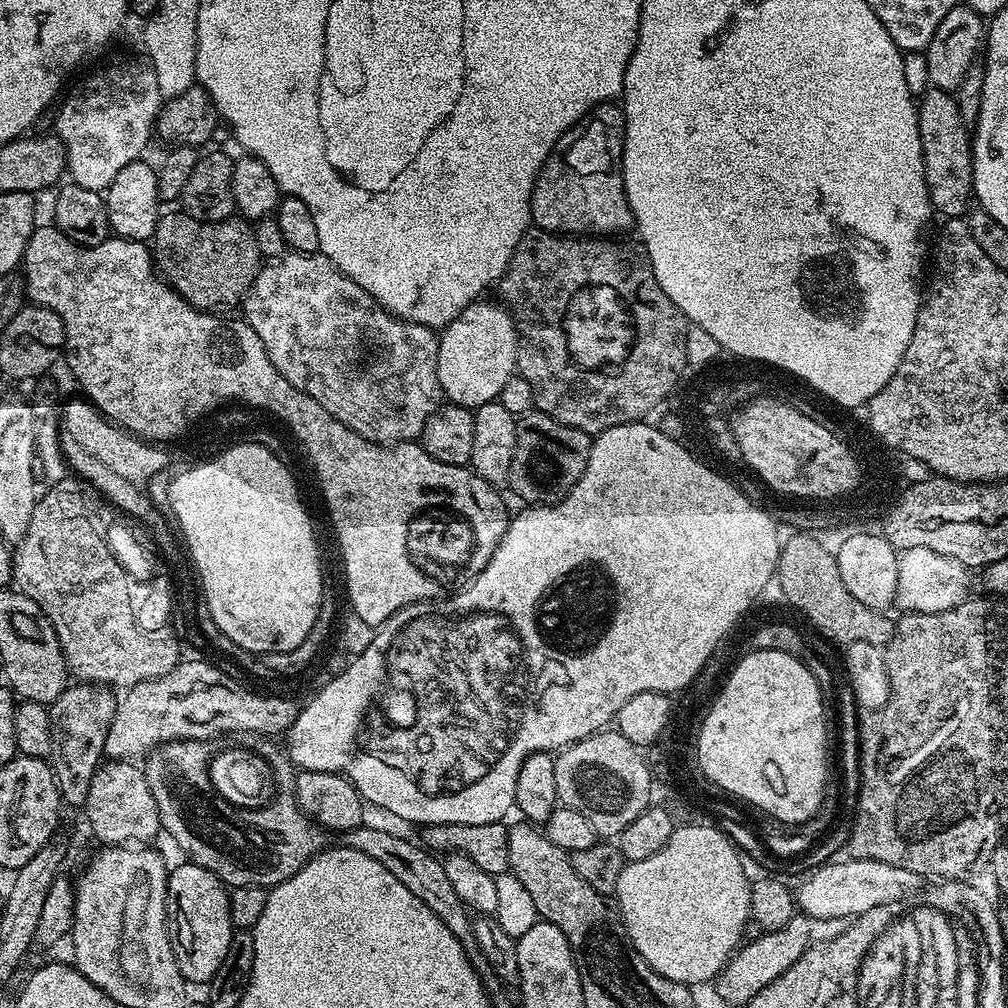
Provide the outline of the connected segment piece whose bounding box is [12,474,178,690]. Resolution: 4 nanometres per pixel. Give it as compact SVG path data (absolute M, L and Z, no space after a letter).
M68 474L47 490L49 492L45 496L43 493L37 499L28 533L15 545L12 579L19 591L25 592L27 596L34 598L34 602L38 602L38 606L54 626L71 675L80 682L103 685L112 690L127 690L138 682L153 680L174 670L178 663L178 649L165 639L145 639L132 623L124 574L120 572L120 566L113 564L108 548L100 542L93 505L88 502L88 496L84 493L84 481Z

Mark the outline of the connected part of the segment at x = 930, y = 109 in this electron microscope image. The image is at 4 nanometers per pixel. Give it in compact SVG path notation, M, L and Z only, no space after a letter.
M929 87L918 100L924 177L933 209L944 218L960 218L974 200L972 191L972 136L962 122L958 102L951 92Z

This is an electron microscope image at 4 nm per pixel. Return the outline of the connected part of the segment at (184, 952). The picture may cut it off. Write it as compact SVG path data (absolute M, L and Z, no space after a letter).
M191 862L183 863L168 873L168 936L185 981L192 986L204 986L218 974L234 931L229 889L210 870Z

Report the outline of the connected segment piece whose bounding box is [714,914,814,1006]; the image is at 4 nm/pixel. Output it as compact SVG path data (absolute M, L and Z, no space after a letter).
M797 914L790 918L790 922L786 926L782 926L782 930L761 931L757 940L750 941L751 939L749 939L747 942L741 943L740 947L732 953L732 957L724 965L723 972L715 981L714 987L720 991L721 998L728 1004L748 1005L750 998L754 998L754 994L758 994L766 986L770 986L770 982L774 982L774 978L778 978L786 970L790 970L790 966L794 966L794 962L798 962L798 958L802 958L802 954L814 940L812 927L814 927L814 921L811 917Z

